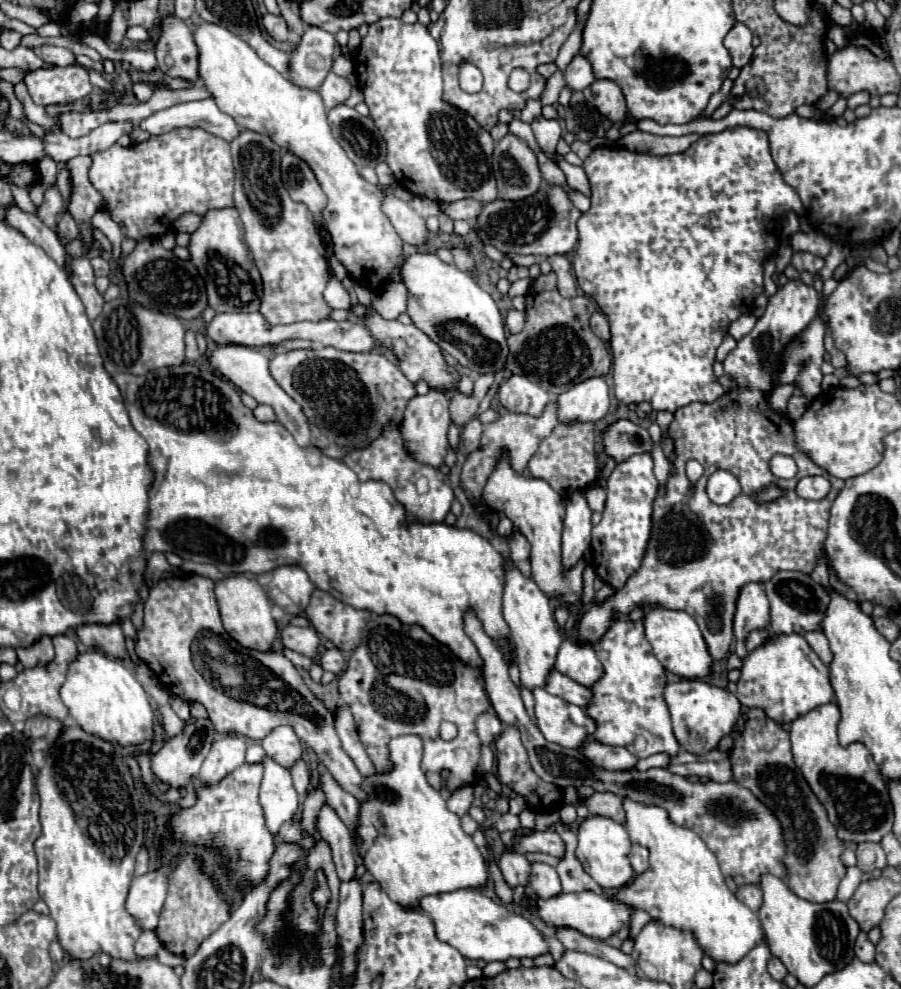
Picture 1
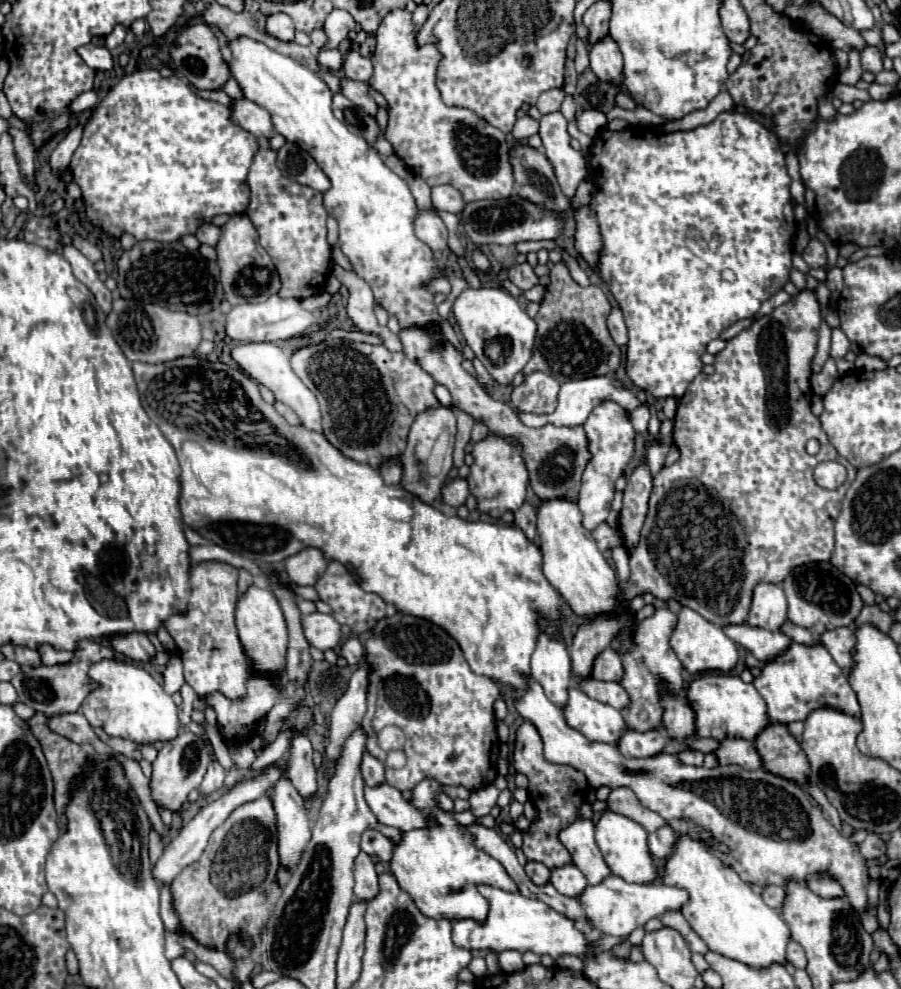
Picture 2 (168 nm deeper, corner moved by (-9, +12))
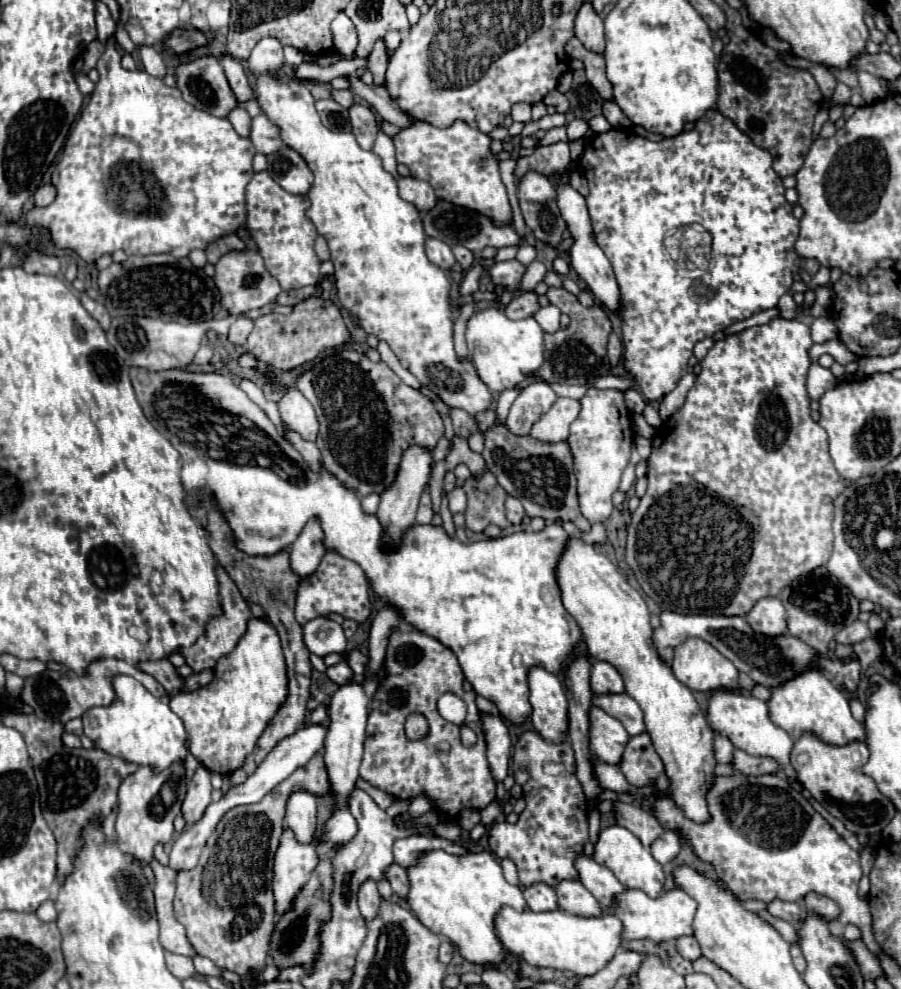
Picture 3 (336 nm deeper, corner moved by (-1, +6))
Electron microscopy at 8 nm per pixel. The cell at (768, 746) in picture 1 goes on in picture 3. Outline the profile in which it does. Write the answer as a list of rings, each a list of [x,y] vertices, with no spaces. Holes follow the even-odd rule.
[[[810,892],[810,894],[804,898],[804,904],[806,904],[806,908],[808,908],[812,914],[816,914],[816,916],[828,920],[828,922],[830,922],[830,920],[836,920],[838,914],[840,914],[840,908],[836,906],[836,902],[832,902],[830,898],[826,898],[826,896],[822,896],[822,894]]]

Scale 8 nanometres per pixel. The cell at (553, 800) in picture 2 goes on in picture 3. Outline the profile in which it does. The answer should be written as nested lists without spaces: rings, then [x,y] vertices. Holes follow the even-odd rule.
[[[524,732],[514,746],[512,774],[524,790],[526,808],[518,816],[516,824],[494,824],[494,830],[488,832],[492,852],[498,858],[510,858],[516,864],[520,884],[524,888],[534,886],[536,882],[556,888],[562,880],[578,880],[574,860],[582,854],[584,844],[588,842],[588,802],[580,782],[578,794],[574,794],[574,790],[570,794],[564,776],[544,774],[542,766],[546,760],[562,762],[566,766],[566,774],[570,776],[576,772],[574,752],[568,740],[554,744],[546,742],[538,732]]]

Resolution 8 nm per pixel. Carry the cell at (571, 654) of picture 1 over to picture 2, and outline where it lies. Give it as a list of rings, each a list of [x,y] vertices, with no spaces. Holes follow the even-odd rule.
[[[606,648],[604,652],[600,652],[594,660],[594,666],[592,666],[592,678],[596,680],[612,680],[612,682],[620,682],[624,674],[624,668],[622,668],[622,660],[620,656],[612,650],[612,648]]]

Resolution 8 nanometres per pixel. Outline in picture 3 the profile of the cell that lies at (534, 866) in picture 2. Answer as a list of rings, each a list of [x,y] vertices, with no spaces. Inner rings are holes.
[[[534,884],[524,890],[524,898],[528,902],[528,908],[532,912],[544,912],[544,910],[558,910],[556,892],[546,884]]]

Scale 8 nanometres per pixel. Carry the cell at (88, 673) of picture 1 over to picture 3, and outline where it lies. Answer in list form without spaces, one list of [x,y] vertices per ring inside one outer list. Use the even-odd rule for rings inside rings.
[[[114,676],[116,702],[110,706],[90,708],[84,716],[84,734],[110,756],[118,756],[126,762],[138,766],[150,766],[156,770],[166,770],[172,762],[184,762],[186,748],[186,728],[182,720],[170,710],[168,704],[154,698],[138,680],[130,676]]]

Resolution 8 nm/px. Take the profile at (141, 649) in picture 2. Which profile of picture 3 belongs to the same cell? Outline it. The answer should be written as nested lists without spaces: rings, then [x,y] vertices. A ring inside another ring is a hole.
[[[152,660],[152,662],[140,662],[140,668],[148,674],[152,674],[166,690],[168,694],[180,694],[184,686],[184,678],[178,674],[176,666],[170,660]]]

